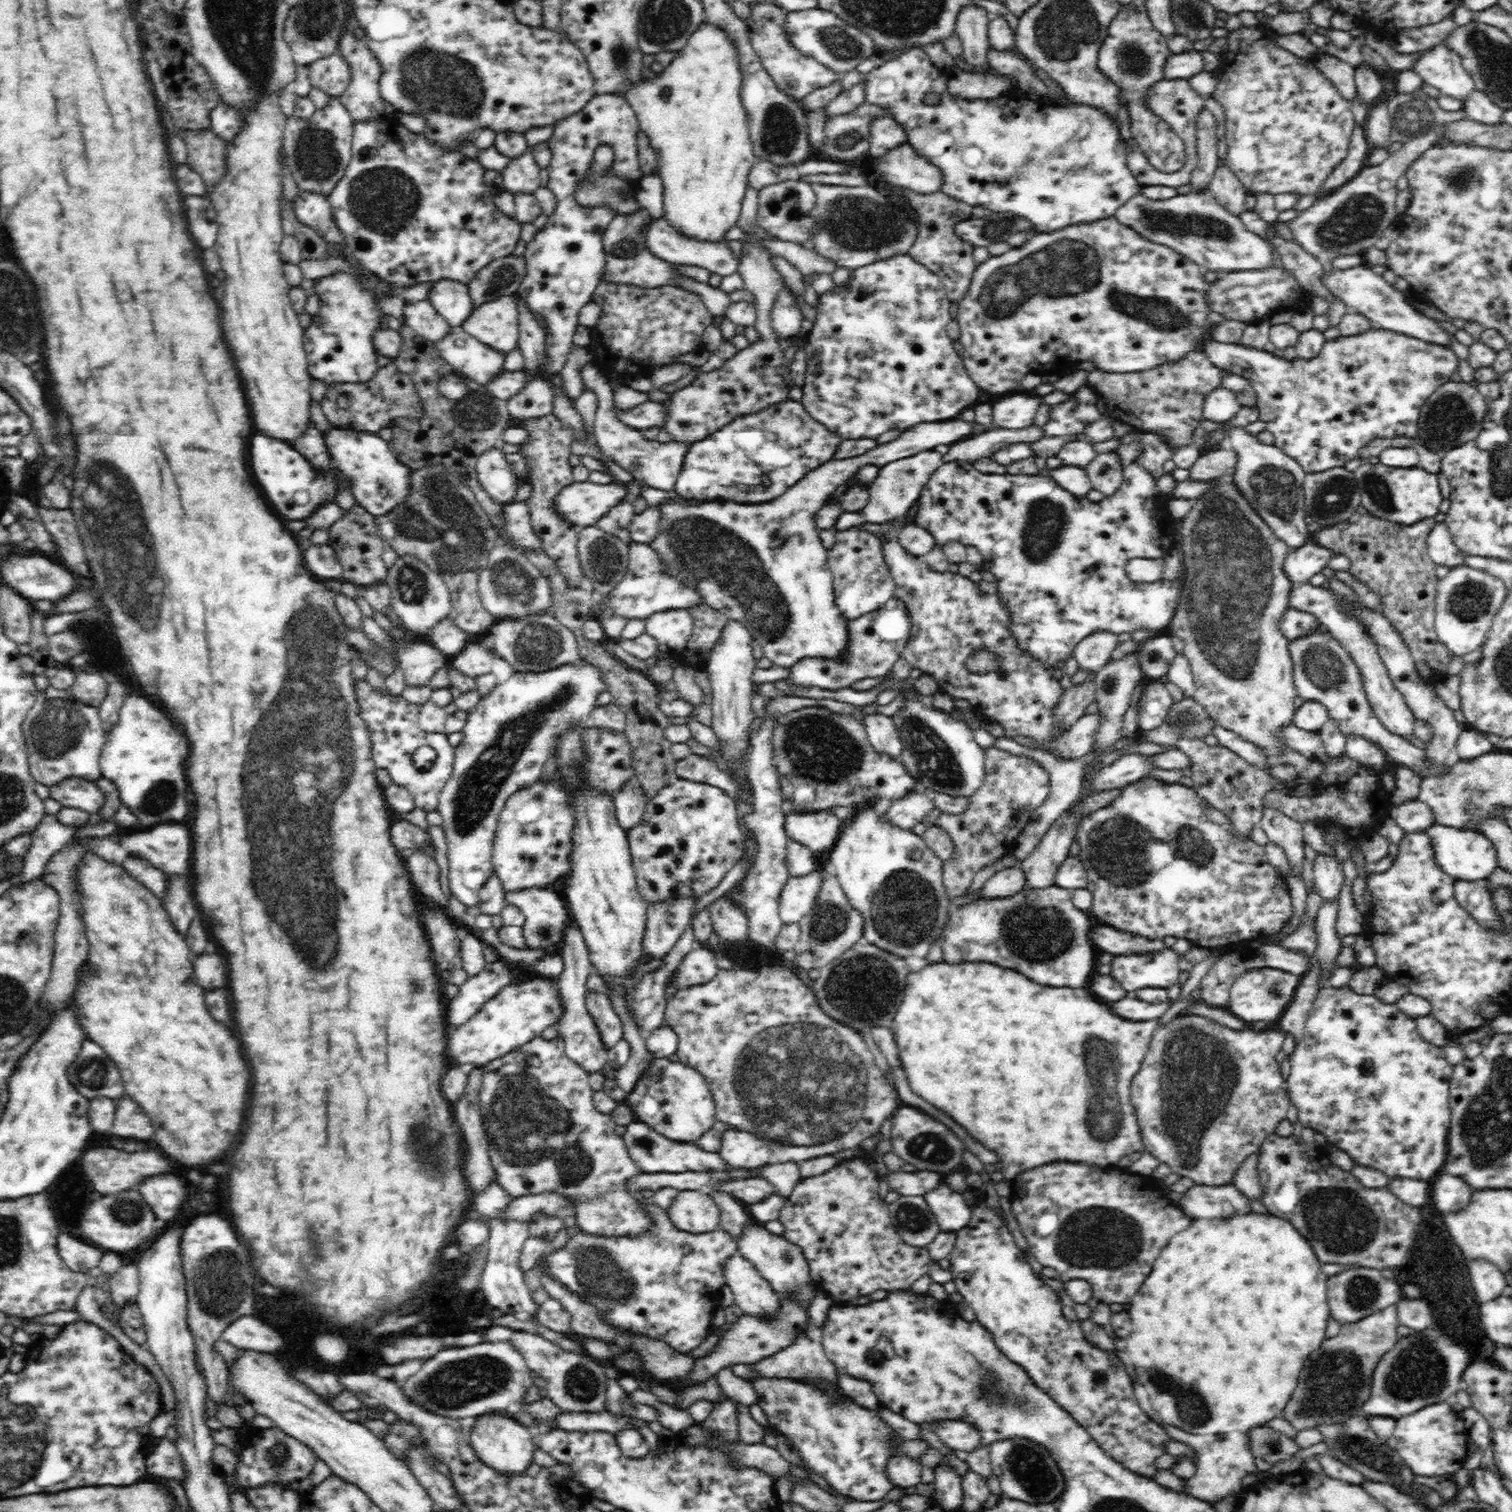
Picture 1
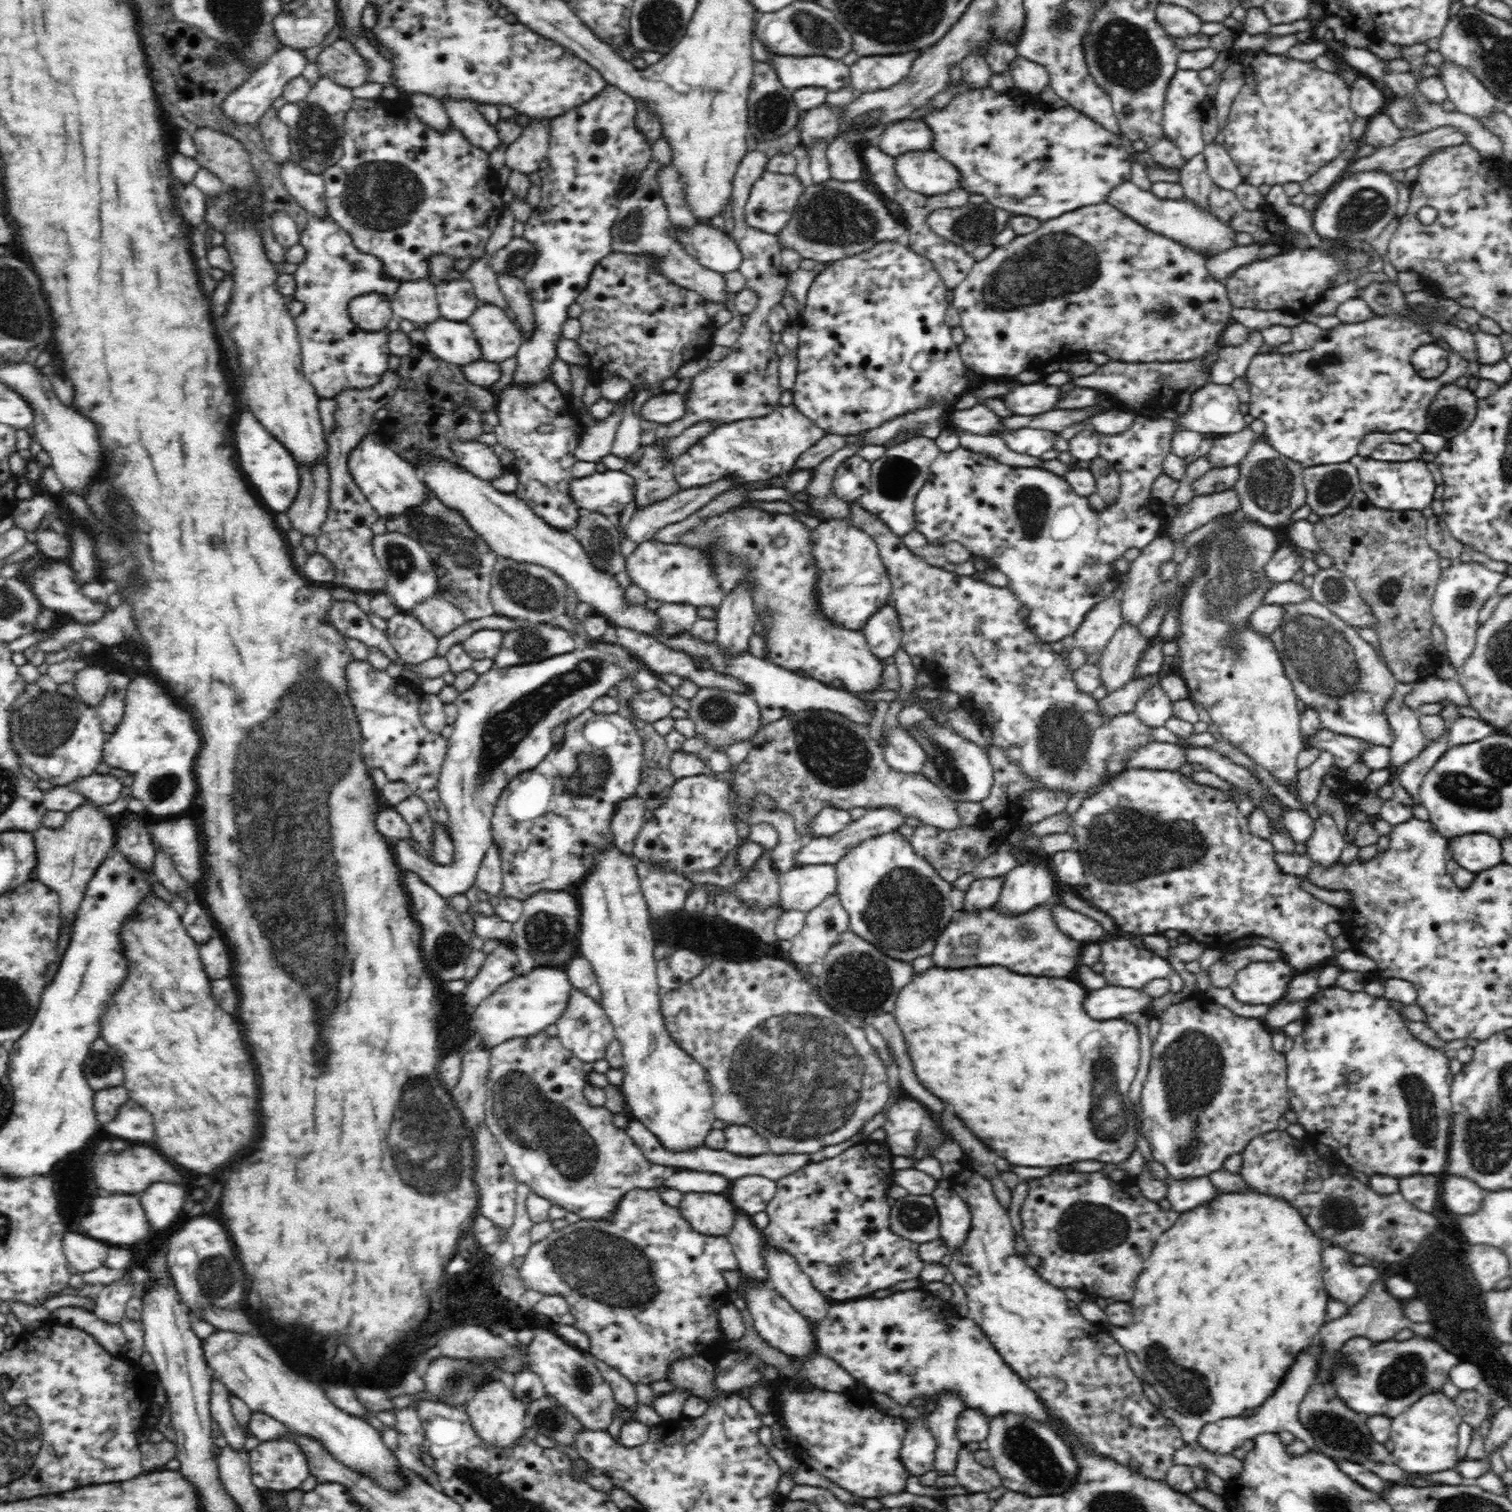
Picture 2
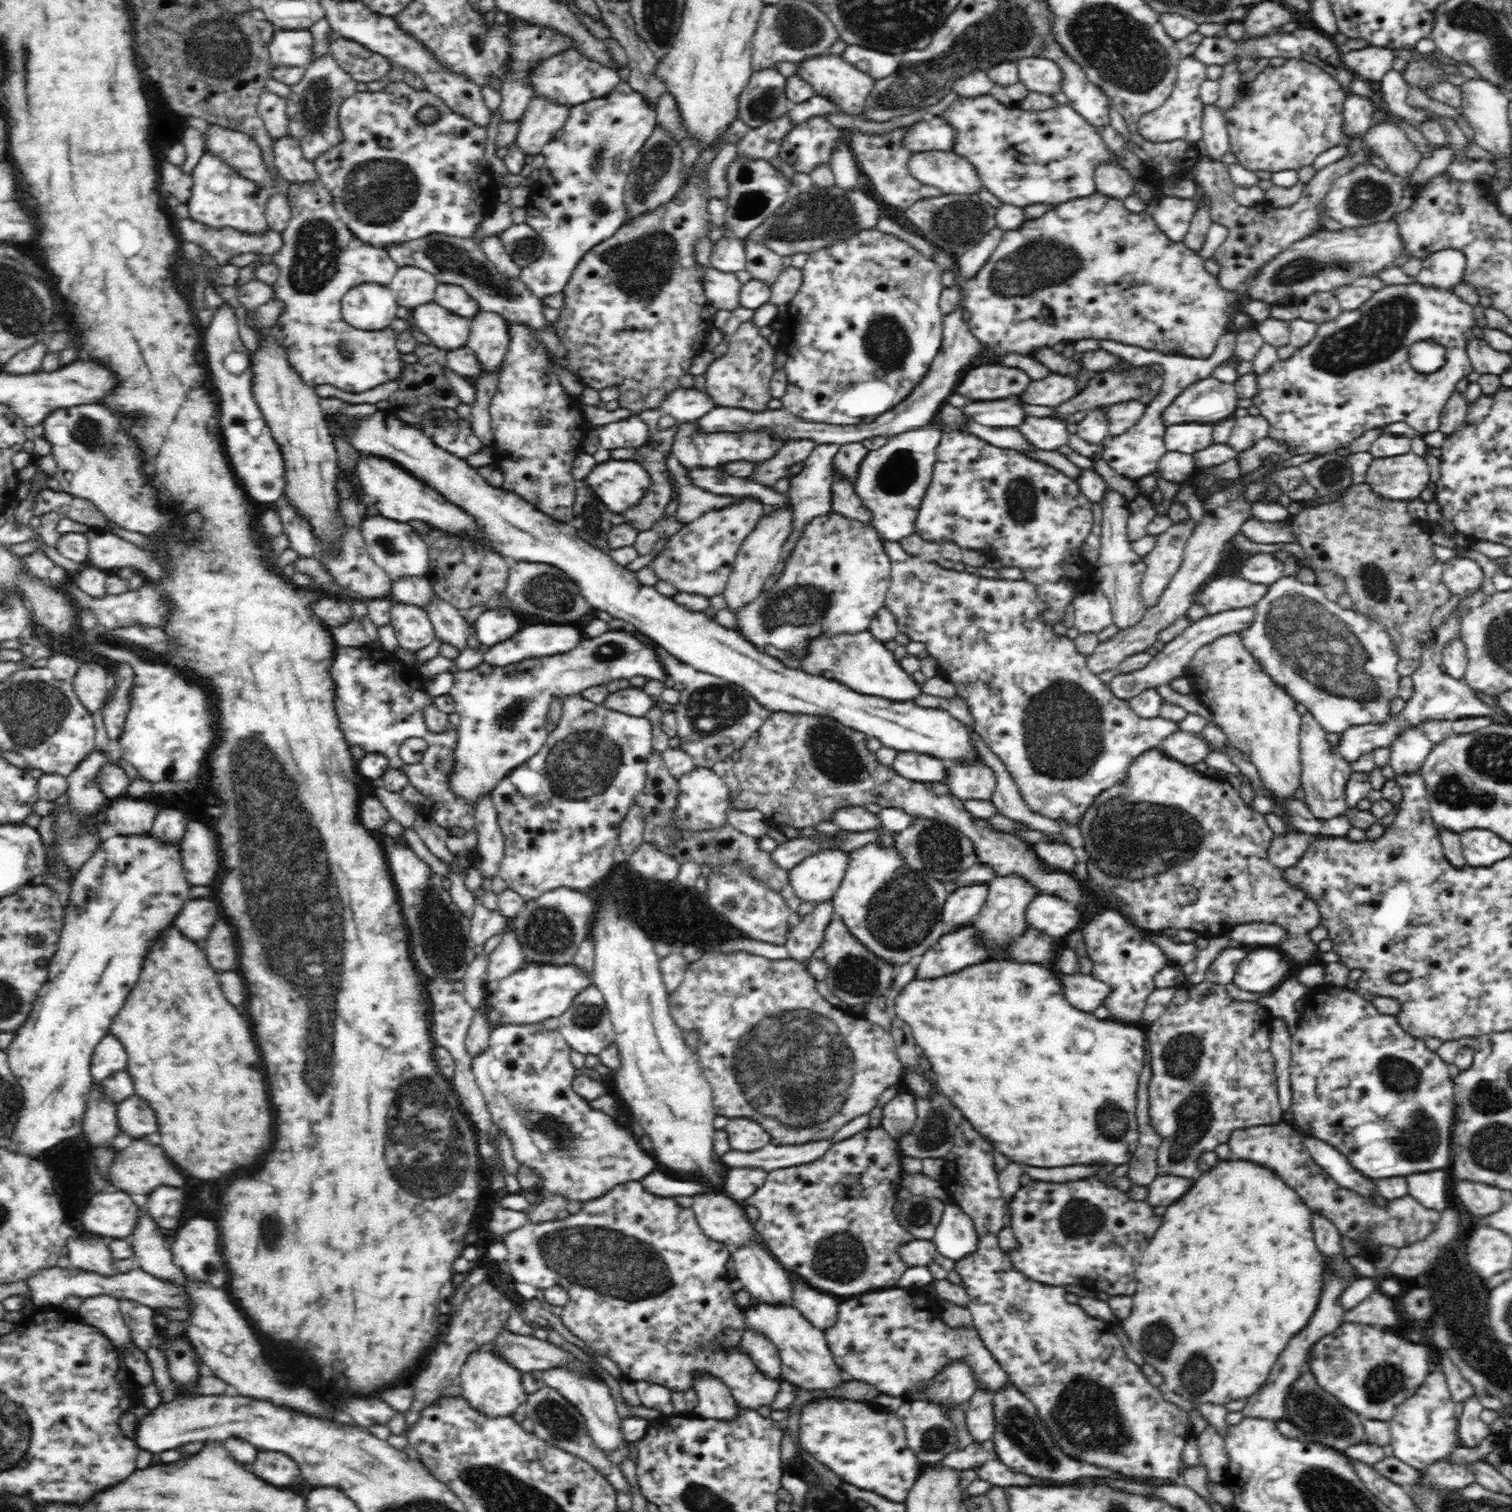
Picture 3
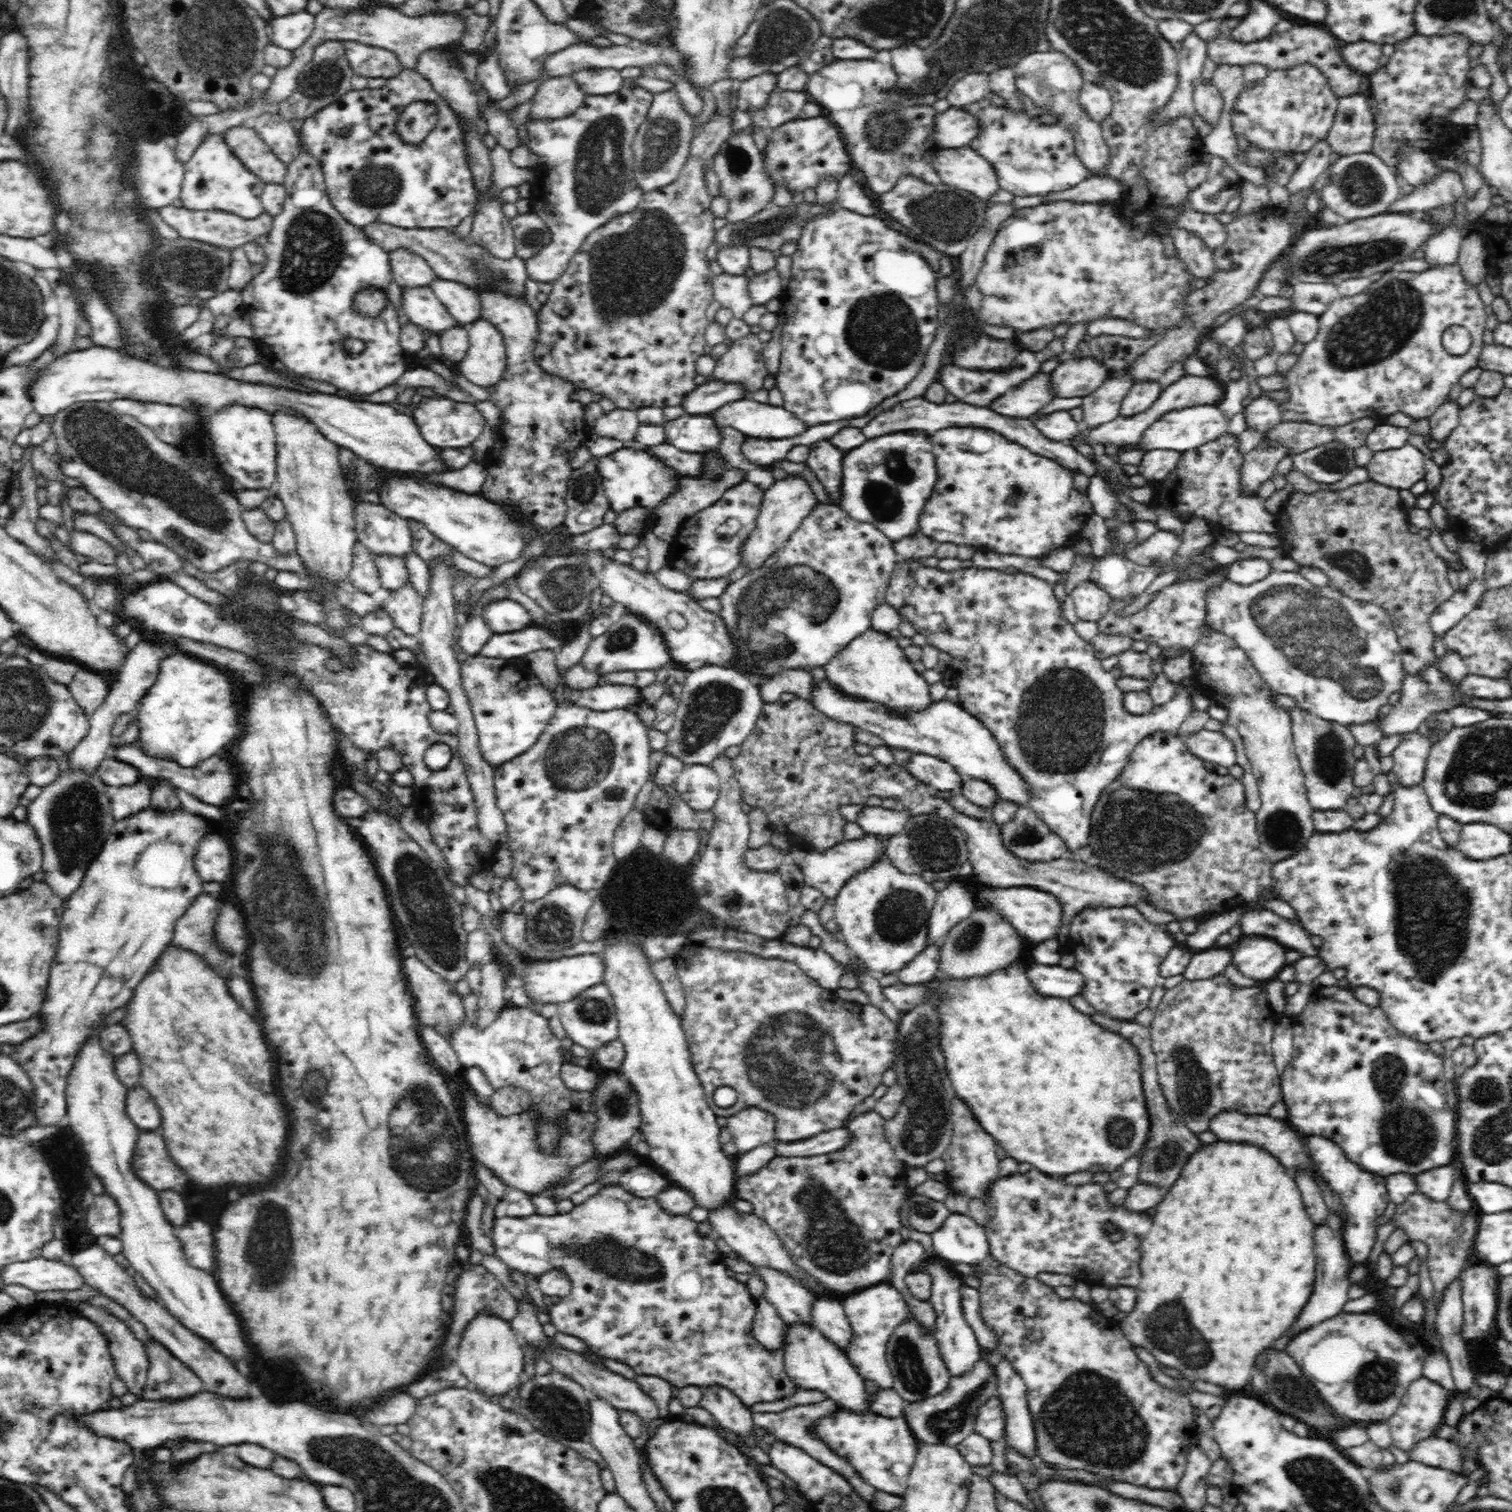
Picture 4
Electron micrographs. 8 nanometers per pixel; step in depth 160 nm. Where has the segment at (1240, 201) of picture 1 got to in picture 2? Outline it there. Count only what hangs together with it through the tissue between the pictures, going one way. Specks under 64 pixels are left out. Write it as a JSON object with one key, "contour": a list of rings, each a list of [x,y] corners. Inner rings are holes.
{"contour":[[[1205,145],[1202,157],[1206,162],[1207,172],[1216,185],[1226,191],[1235,192],[1243,183],[1240,171],[1224,145]]]}

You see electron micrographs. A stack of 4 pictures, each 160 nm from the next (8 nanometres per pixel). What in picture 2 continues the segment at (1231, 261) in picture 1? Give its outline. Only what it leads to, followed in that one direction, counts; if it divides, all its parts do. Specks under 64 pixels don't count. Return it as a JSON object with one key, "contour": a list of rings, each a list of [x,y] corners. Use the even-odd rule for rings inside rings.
{"contour":[[[1128,181],[1119,184],[1111,192],[1107,202],[1118,207],[1125,215],[1132,217],[1146,229],[1166,235],[1172,241],[1179,242],[1180,245],[1195,250],[1196,253],[1204,255],[1208,259],[1241,245],[1236,240],[1238,232],[1232,229],[1227,222],[1220,220],[1211,213],[1211,210],[1198,206],[1186,197],[1178,200],[1161,199],[1152,194],[1152,191],[1141,190],[1132,181]]]}

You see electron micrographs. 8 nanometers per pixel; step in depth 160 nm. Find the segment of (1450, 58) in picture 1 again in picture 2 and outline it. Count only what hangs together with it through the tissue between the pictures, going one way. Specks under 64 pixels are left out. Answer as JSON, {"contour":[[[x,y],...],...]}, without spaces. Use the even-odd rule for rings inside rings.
{"contour":[[[1444,59],[1438,68],[1437,77],[1443,83],[1449,98],[1455,104],[1455,110],[1474,118],[1487,118],[1500,109],[1499,102],[1476,75],[1455,62]]]}

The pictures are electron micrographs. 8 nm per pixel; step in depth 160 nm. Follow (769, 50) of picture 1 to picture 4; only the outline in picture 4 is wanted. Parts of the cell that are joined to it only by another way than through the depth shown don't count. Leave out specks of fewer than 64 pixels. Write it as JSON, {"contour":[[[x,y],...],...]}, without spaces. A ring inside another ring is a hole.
{"contour":[[[835,58],[834,60],[832,60],[832,62],[822,66],[820,70],[817,70],[817,72],[814,72],[808,78],[806,91],[808,92],[810,98],[821,106],[826,116],[840,131],[841,137],[845,142],[847,153],[851,157],[852,167],[854,168],[854,170],[862,170],[862,172],[864,172],[864,176],[866,176],[866,182],[868,182],[868,188],[872,190],[872,194],[881,195],[890,192],[896,186],[896,183],[900,180],[900,177],[903,176],[914,176],[916,177],[916,179],[922,179],[922,181],[934,186],[941,183],[940,177],[938,177],[938,173],[936,173],[930,163],[932,156],[934,156],[934,153],[937,151],[937,149],[932,144],[932,142],[934,142],[934,138],[932,138],[931,133],[936,112],[933,109],[933,106],[910,106],[908,108],[904,108],[898,106],[898,103],[892,104],[892,102],[890,102],[890,97],[888,97],[888,94],[891,93],[892,88],[896,87],[896,82],[897,77],[895,74],[895,70],[892,69],[892,65],[883,64],[882,62],[876,61],[876,59],[840,60]]]}

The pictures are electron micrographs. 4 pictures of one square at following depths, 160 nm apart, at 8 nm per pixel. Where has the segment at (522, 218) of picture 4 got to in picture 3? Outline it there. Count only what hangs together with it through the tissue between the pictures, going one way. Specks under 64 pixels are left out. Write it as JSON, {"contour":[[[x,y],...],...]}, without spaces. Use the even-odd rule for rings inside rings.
{"contour":[[[514,223],[500,235],[506,253],[523,269],[541,254],[544,241],[528,223]]]}

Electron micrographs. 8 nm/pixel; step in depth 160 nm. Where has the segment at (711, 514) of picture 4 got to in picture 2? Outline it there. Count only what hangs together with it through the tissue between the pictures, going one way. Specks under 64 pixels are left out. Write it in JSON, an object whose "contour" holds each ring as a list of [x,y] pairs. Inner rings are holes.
{"contour":[[[650,539],[638,543],[636,550],[625,558],[625,573],[629,577],[630,585],[636,585],[646,593],[646,600],[660,601],[661,604],[717,608],[724,598],[722,589],[716,583],[712,560],[700,549]]]}

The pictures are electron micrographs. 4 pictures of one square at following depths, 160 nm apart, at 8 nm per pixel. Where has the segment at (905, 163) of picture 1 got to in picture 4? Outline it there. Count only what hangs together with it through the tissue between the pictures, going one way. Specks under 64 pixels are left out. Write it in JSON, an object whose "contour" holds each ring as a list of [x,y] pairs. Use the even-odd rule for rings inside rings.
{"contour":[[[970,146],[937,149],[930,163],[936,173],[938,173],[940,182],[962,190],[967,190],[970,194],[978,198],[987,200],[999,189],[994,167]]]}

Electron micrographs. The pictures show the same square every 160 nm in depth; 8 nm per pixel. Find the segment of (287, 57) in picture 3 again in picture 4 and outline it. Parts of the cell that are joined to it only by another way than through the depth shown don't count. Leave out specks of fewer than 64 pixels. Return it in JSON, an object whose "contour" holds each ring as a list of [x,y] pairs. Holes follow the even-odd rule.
{"contour":[[[308,12],[278,17],[270,22],[272,36],[269,44],[293,52],[308,40],[314,24],[314,15]]]}

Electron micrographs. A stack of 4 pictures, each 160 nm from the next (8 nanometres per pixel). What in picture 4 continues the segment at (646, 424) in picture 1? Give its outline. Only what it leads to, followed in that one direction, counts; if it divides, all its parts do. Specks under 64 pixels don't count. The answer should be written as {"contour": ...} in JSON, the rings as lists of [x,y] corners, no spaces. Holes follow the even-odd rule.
{"contour":[[[714,379],[690,390],[680,402],[680,406],[685,414],[710,416],[721,406],[740,400],[743,395],[742,385]]]}

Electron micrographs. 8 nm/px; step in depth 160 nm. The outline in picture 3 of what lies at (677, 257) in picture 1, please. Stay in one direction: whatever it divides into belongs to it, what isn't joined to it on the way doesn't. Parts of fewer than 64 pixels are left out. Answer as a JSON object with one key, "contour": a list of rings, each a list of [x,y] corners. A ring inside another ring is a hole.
{"contour":[[[729,234],[712,244],[710,266],[720,272],[736,273],[745,270],[746,255],[743,240]]]}

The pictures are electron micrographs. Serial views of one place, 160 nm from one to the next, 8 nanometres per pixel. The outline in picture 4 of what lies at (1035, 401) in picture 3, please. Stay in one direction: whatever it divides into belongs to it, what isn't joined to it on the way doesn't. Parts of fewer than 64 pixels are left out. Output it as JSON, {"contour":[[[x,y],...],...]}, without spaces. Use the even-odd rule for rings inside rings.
{"contour":[[[1067,357],[1050,375],[1052,398],[1085,397],[1094,392],[1106,379],[1108,370],[1092,358],[1072,360]]]}

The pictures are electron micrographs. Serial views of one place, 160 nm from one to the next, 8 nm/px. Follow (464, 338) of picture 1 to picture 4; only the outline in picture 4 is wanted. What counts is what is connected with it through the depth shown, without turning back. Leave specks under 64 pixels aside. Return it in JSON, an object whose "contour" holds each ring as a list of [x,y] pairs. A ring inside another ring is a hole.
{"contour":[[[430,287],[405,290],[403,296],[403,313],[410,319],[409,323],[430,330],[437,336],[440,336],[441,332],[462,325],[452,318]]]}

